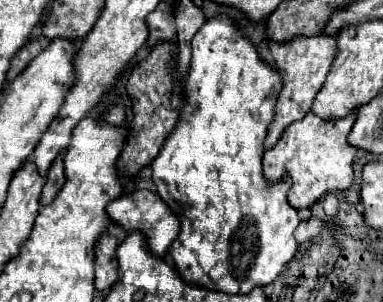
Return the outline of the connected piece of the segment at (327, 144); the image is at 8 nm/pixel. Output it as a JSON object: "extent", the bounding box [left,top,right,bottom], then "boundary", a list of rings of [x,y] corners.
{"extent":[263,113,355,209],"boundary":[[[309,113],[305,119],[289,125],[277,145],[263,155],[263,177],[269,183],[279,183],[291,177],[291,189],[287,193],[289,205],[295,209],[311,207],[321,195],[331,191],[343,191],[353,181],[353,157],[355,147],[347,143],[347,135],[355,123],[355,113],[337,123],[319,123],[317,115]]]}

